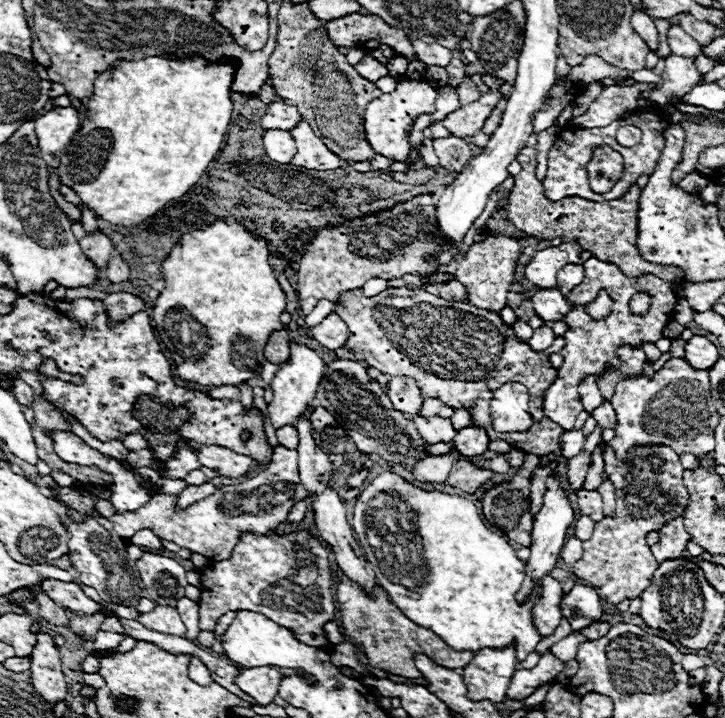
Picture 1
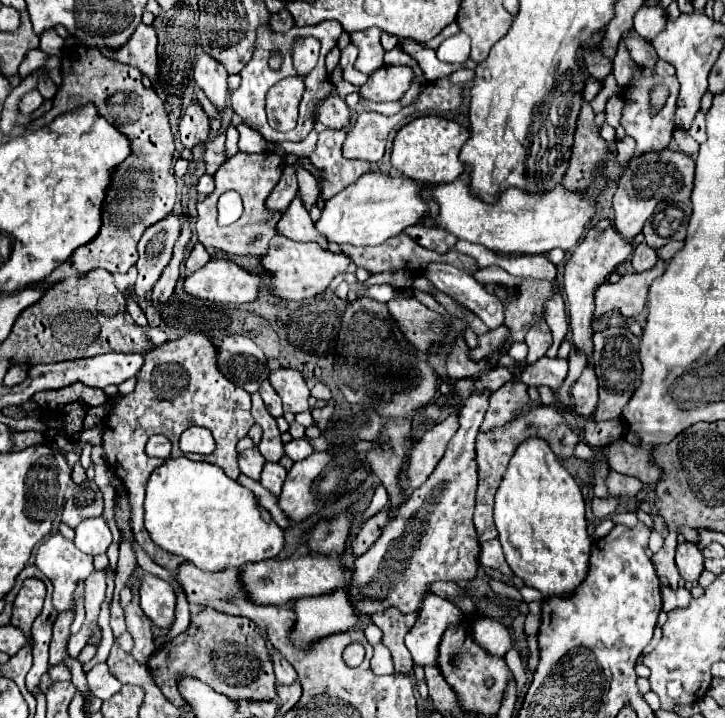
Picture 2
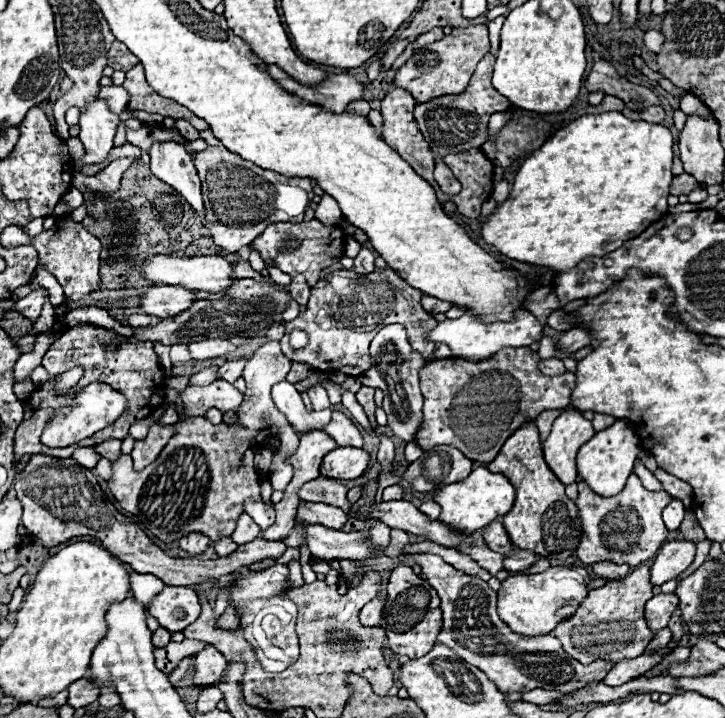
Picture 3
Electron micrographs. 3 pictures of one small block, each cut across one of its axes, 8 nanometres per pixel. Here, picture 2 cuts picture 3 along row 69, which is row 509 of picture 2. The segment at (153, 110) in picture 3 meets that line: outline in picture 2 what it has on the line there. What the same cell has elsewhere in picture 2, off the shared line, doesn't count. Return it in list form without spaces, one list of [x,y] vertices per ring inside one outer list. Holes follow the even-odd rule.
[[[188,332],[182,338],[164,342],[162,346],[156,346],[144,356],[144,366],[136,374],[136,390],[116,402],[112,412],[106,418],[104,424],[104,436],[102,436],[102,448],[108,466],[112,472],[124,482],[130,494],[132,504],[132,530],[136,542],[144,548],[144,552],[162,568],[176,572],[176,568],[184,562],[178,556],[158,548],[144,524],[142,524],[142,502],[144,502],[144,488],[150,472],[164,464],[164,458],[150,458],[144,450],[146,442],[154,434],[164,434],[172,442],[172,454],[170,458],[192,458],[192,460],[204,460],[214,466],[220,466],[232,480],[238,480],[240,470],[236,464],[236,444],[240,438],[248,434],[254,420],[250,416],[250,394],[236,384],[232,384],[218,368],[218,348],[212,342],[210,336],[202,332]],[[190,426],[206,426],[214,440],[216,450],[210,456],[202,454],[184,454],[178,446],[180,434]]]

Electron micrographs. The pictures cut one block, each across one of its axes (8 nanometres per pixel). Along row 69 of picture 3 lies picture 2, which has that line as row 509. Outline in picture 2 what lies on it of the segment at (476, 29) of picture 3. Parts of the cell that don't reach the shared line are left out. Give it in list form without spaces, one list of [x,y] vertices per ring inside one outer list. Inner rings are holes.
[[[488,392],[480,396],[470,396],[466,404],[460,408],[460,428],[448,444],[448,450],[430,478],[416,488],[410,498],[400,506],[394,520],[390,520],[376,540],[374,546],[366,554],[356,560],[356,570],[350,582],[350,596],[358,614],[374,614],[382,612],[390,606],[400,608],[402,612],[416,612],[426,594],[430,594],[432,582],[460,582],[472,580],[478,568],[480,542],[476,534],[476,526],[472,522],[472,514],[476,508],[476,490],[478,490],[478,464],[476,464],[476,432],[482,424]]]

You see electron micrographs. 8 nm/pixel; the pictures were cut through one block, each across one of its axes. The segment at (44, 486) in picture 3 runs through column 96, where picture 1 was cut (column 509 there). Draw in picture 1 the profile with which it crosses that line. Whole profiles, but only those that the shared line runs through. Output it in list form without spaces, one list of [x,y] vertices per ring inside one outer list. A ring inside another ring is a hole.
[[[526,454],[524,466],[516,472],[516,476],[512,480],[506,480],[502,484],[498,484],[496,488],[490,488],[484,498],[482,498],[482,514],[484,518],[498,526],[510,542],[520,544],[520,546],[530,546],[532,542],[532,516],[530,516],[530,478],[534,468],[538,468],[538,458],[532,454]]]

